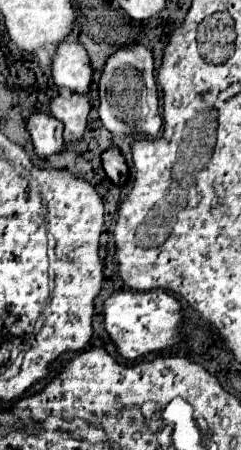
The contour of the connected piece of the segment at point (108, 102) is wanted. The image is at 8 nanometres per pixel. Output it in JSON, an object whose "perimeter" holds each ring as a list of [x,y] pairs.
{"perimeter":[[[145,46],[121,48],[107,58],[99,80],[99,118],[115,136],[147,136],[157,138],[161,130],[159,92],[153,74],[153,56]]]}

